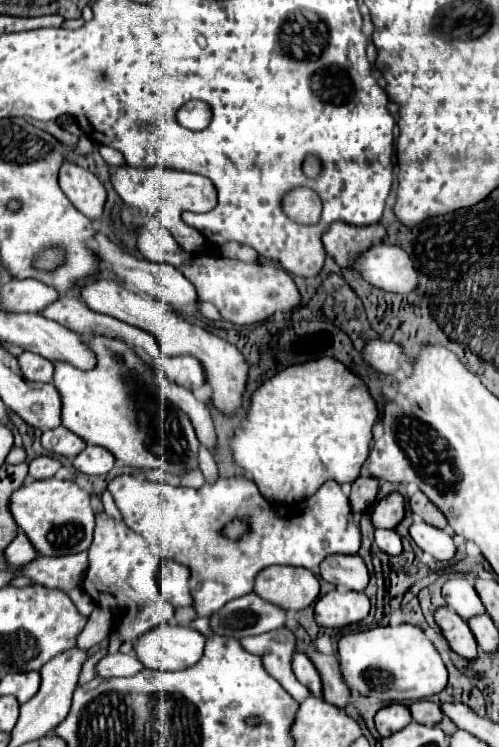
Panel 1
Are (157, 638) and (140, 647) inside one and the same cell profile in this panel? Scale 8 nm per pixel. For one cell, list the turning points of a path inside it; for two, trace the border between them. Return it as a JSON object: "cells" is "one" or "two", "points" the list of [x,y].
{"cells":"one","points":[[149,646]]}

